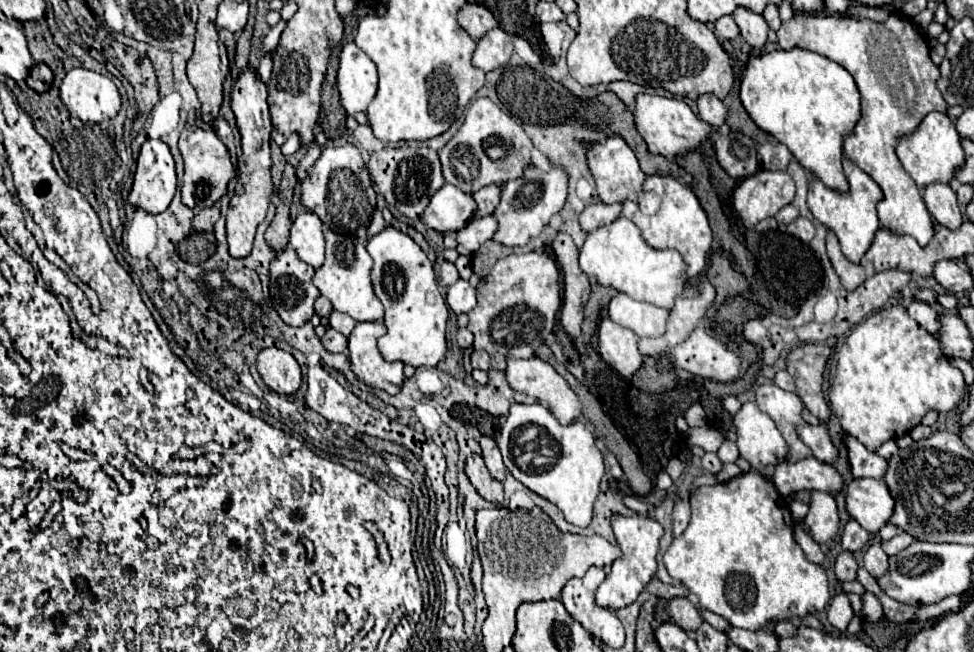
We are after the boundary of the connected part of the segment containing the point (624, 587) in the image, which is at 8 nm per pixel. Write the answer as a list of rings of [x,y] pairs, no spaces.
[[[612,516],[612,530],[616,536],[616,542],[624,556],[620,560],[614,560],[612,572],[606,576],[606,580],[598,586],[596,592],[596,604],[610,610],[620,610],[628,604],[632,604],[638,594],[644,590],[644,586],[652,580],[656,574],[656,554],[658,554],[658,540],[664,534],[662,526],[654,518],[640,518],[640,516]]]

